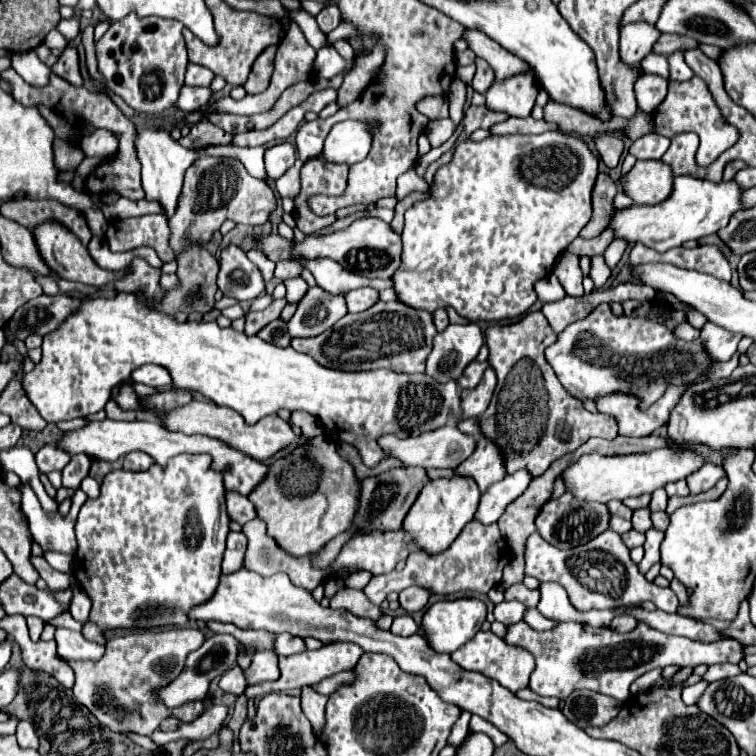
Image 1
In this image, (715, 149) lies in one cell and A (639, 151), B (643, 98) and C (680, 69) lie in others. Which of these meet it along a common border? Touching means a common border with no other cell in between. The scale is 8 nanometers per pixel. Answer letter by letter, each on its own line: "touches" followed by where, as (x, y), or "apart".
A: touches (662, 135)
B: touches (665, 97)
C: touches (681, 81)

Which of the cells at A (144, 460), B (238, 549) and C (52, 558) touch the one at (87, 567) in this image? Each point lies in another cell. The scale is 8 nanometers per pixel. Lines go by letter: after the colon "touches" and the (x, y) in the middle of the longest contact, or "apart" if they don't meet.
A: touches (138, 471)
B: touches (223, 552)
C: touches (73, 562)

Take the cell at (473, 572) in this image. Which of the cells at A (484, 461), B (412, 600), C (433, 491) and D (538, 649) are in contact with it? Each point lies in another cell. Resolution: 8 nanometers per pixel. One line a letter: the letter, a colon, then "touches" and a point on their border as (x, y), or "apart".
A: apart
B: touches (416, 585)
C: touches (447, 548)
D: apart

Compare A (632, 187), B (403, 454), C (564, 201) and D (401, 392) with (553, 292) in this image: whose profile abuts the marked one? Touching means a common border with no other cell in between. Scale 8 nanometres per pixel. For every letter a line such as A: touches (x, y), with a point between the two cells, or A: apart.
A: apart
B: apart
C: touches (537, 282)
D: apart

